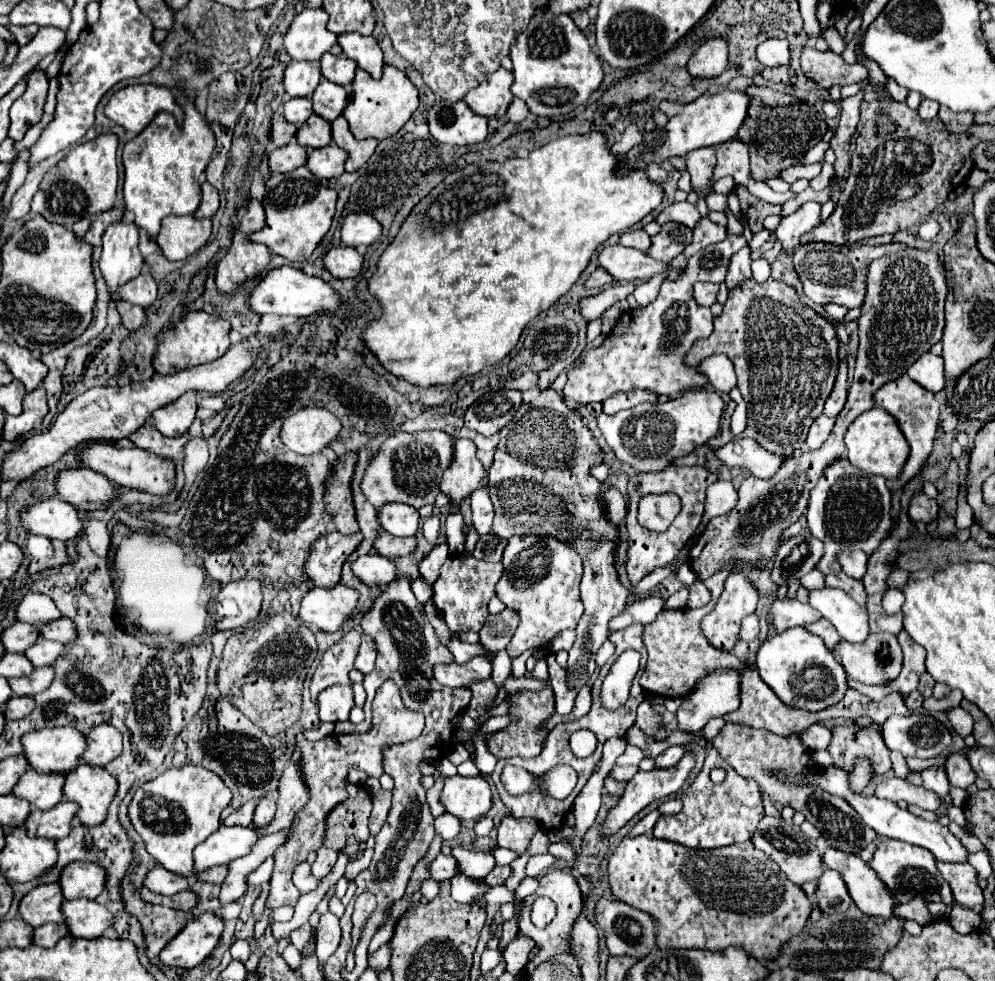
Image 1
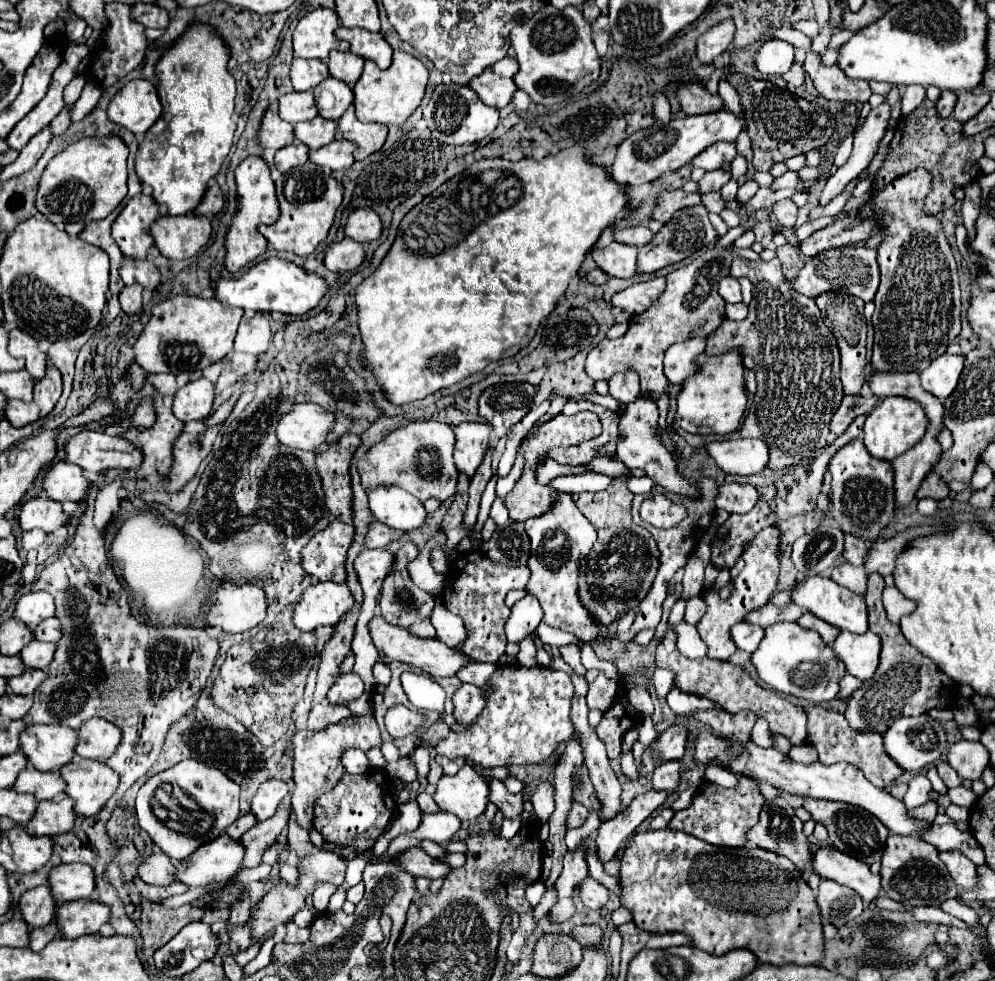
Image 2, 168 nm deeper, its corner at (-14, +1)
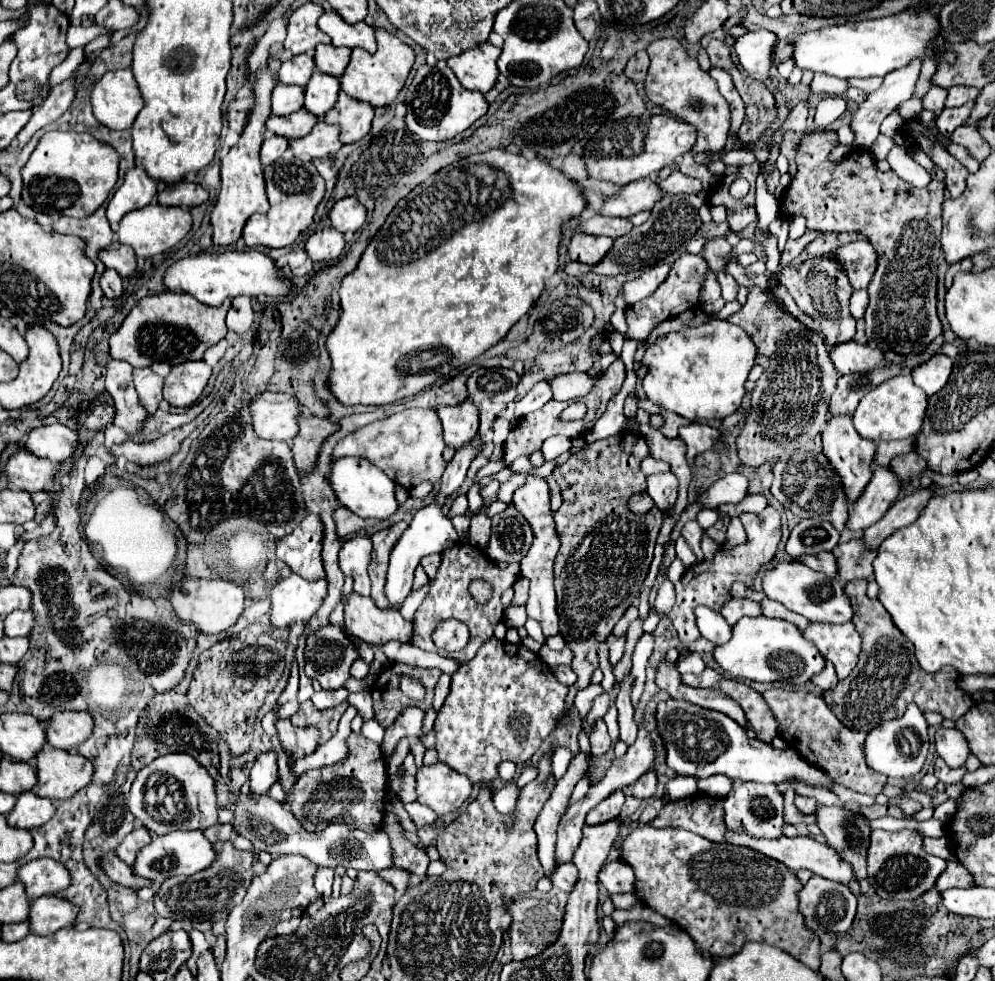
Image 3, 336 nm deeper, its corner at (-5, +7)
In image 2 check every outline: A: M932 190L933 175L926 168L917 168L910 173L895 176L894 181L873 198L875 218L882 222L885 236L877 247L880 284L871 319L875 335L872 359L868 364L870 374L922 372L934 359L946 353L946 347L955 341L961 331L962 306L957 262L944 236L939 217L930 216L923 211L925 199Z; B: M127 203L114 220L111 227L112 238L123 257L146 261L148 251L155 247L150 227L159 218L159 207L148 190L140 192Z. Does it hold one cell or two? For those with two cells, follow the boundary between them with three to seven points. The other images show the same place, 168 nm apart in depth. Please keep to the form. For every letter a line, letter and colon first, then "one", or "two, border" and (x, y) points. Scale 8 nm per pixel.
A: one
B: one

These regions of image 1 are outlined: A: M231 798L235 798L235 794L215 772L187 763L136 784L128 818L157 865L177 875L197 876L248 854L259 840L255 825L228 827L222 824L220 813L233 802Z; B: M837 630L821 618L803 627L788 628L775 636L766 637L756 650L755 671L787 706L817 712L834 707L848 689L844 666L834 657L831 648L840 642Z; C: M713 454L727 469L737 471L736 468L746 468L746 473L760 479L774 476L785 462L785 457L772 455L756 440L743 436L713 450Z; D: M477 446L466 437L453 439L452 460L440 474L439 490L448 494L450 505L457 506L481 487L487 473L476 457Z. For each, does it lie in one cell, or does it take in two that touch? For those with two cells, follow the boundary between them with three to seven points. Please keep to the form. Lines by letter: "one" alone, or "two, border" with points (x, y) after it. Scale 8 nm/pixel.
A: two, border (221, 823), (215, 831), (193, 848), (192, 872), (194, 874)
B: two, border (803, 628), (817, 635), (830, 649)
C: one
D: one

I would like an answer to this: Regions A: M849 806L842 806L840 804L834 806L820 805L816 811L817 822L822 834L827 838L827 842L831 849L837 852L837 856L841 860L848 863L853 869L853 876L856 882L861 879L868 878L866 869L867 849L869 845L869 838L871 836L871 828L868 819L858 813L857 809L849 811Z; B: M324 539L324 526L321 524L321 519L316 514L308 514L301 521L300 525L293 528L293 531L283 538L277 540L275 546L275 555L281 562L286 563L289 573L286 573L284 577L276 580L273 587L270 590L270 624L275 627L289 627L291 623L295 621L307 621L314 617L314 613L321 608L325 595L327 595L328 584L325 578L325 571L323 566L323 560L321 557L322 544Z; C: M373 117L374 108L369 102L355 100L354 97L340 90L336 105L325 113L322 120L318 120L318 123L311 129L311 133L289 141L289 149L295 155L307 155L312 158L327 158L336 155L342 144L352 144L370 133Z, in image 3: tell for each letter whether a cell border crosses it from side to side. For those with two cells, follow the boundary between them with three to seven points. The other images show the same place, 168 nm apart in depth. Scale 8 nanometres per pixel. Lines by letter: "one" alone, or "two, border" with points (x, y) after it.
A: one
B: two, border (289, 572), (295, 572), (309, 580), (323, 579)
C: two, border (323, 118), (326, 122), (336, 124), (339, 127), (338, 138), (341, 144)

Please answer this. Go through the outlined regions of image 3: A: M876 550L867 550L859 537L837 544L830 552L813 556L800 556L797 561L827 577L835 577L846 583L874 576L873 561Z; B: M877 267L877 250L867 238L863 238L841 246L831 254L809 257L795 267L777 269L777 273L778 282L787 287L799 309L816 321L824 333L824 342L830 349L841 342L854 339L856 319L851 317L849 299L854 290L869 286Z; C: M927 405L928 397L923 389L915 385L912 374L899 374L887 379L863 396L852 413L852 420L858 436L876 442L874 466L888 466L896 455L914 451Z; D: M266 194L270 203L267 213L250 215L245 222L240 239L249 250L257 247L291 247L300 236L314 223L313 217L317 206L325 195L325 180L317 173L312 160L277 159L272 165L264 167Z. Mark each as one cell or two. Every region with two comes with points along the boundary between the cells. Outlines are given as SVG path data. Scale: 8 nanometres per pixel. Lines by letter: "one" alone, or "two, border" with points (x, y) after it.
A: two, border (830, 551), (835, 557), (837, 577)
B: two, border (831, 254), (844, 269), (853, 290)
C: two, border (915, 437), (908, 436), (891, 440), (879, 439), (876, 442)
D: one

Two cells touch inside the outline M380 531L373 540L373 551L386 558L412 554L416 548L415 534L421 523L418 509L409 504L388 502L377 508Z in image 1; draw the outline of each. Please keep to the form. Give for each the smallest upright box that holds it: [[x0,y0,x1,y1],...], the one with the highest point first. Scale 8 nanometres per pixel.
[[377,502,422,537],[373,529,415,559]]

